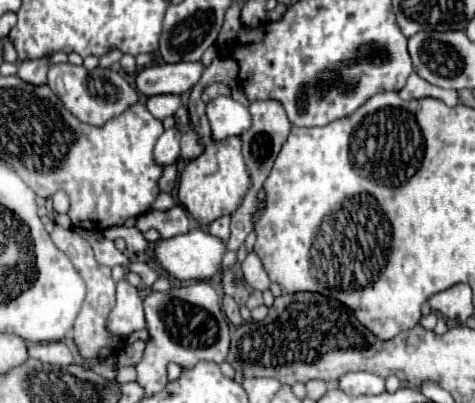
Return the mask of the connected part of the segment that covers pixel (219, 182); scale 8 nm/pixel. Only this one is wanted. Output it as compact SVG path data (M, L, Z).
M229 55L215 57L213 63L201 75L199 83L191 89L191 97L189 97L189 105L187 105L189 119L193 123L194 130L201 136L204 151L203 155L199 155L197 159L193 159L185 165L185 169L181 173L181 179L179 179L177 197L185 205L185 209L201 225L209 225L211 221L215 221L223 215L231 215L239 207L241 199L247 195L247 191L251 187L251 175L247 171L247 165L245 165L243 153L241 153L241 139L239 137L229 137L229 139L223 139L223 141L213 141L206 116L206 104L201 101L201 93L207 85L211 85L213 81L225 81L225 77L227 77L229 83L235 83L237 73L239 73L239 65L233 57L229 57Z

